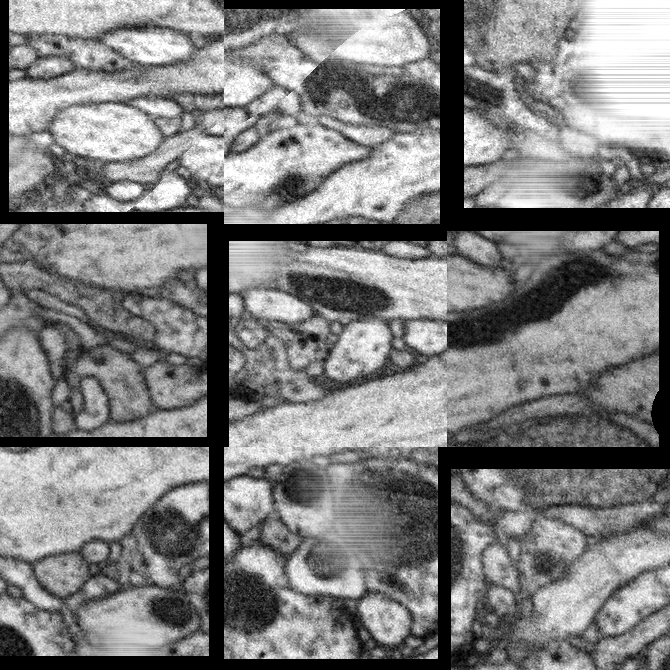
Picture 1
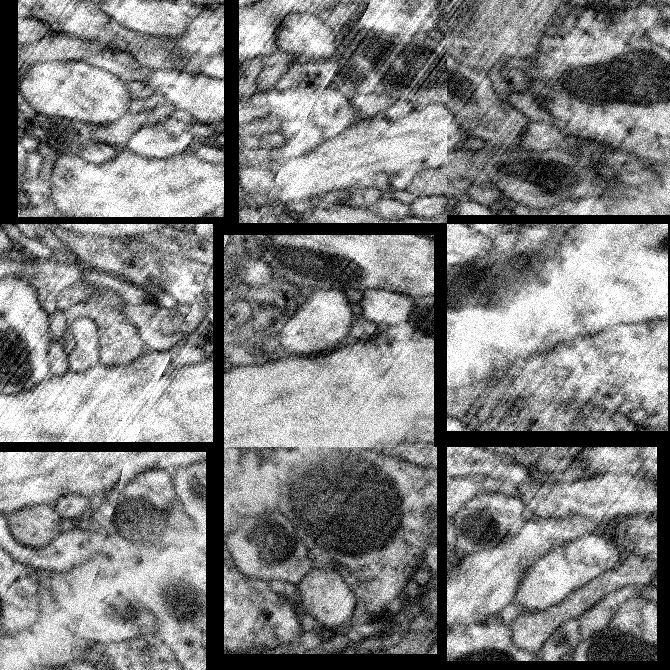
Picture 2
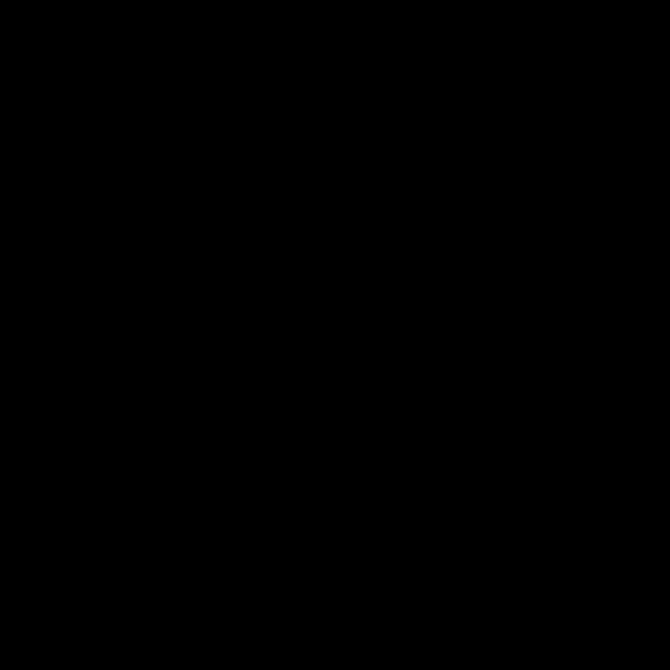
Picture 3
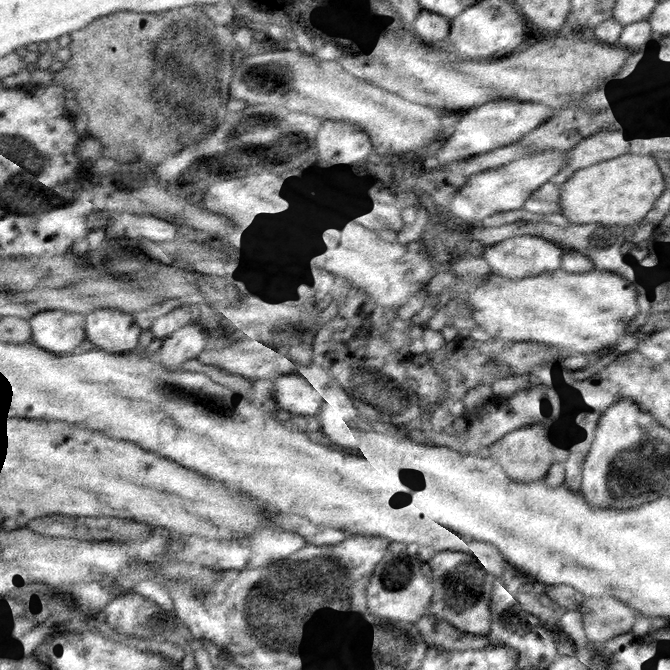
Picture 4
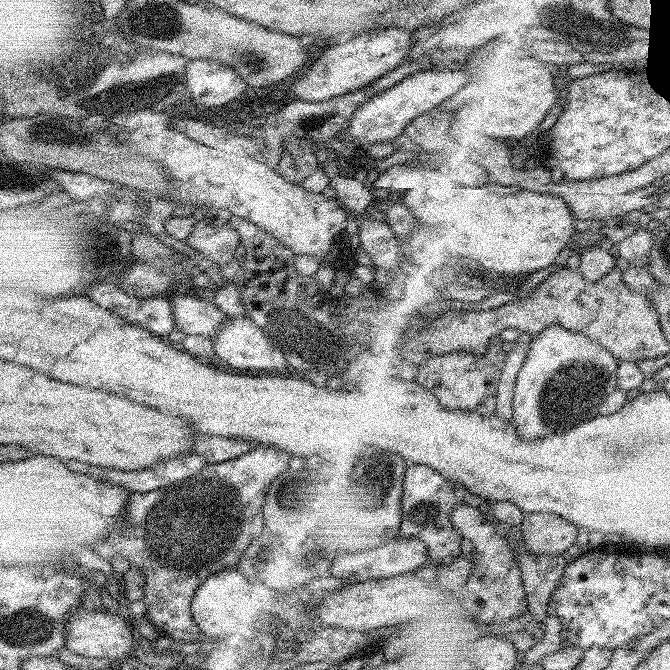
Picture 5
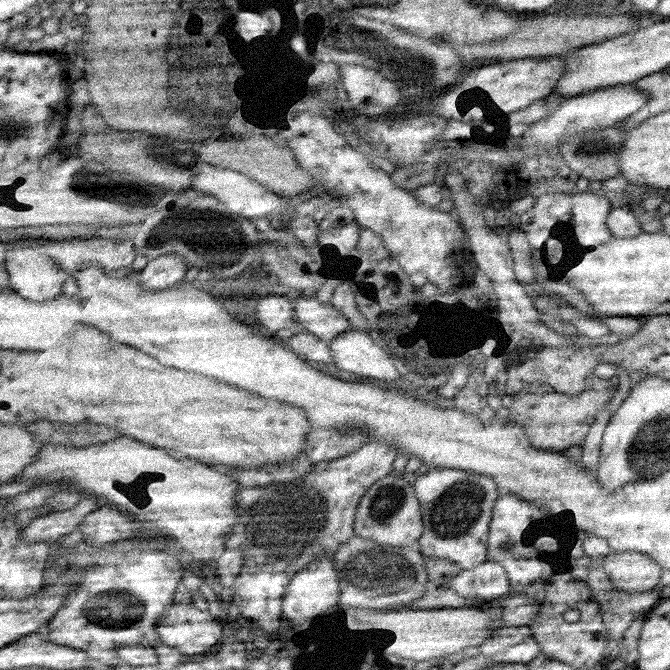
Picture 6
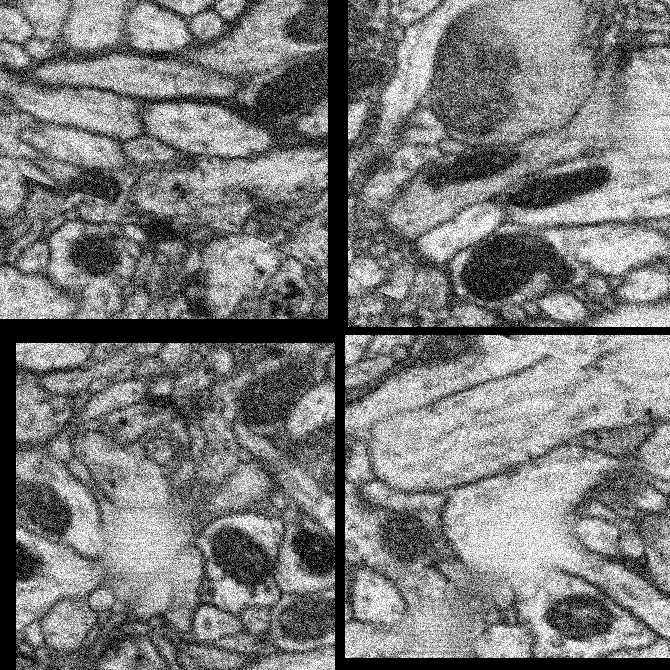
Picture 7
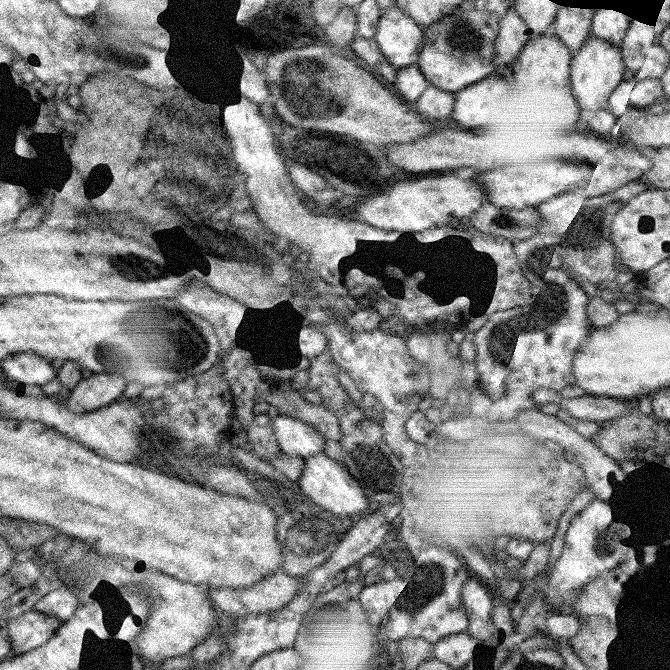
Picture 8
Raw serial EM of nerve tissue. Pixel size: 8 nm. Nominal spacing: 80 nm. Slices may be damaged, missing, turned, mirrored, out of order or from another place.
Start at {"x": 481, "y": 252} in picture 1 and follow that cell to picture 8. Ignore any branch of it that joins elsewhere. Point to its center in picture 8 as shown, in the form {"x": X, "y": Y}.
{"x": 97, "y": 390}

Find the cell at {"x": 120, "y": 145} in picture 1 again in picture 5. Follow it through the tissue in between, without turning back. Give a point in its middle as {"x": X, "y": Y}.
{"x": 507, "y": 102}

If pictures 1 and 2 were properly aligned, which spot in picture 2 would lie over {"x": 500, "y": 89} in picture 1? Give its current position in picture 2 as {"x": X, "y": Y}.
{"x": 476, "y": 76}

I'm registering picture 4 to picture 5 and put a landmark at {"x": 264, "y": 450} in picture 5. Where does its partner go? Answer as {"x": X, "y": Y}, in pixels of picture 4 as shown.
{"x": 373, "y": 534}

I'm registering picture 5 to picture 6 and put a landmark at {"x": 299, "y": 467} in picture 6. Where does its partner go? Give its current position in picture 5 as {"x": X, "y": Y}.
{"x": 203, "y": 470}

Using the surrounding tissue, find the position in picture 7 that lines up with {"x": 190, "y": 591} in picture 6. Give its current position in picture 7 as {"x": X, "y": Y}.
{"x": 508, "y": 602}

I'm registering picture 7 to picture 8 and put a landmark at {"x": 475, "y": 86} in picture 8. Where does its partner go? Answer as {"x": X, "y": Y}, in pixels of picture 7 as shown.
{"x": 166, "y": 13}

